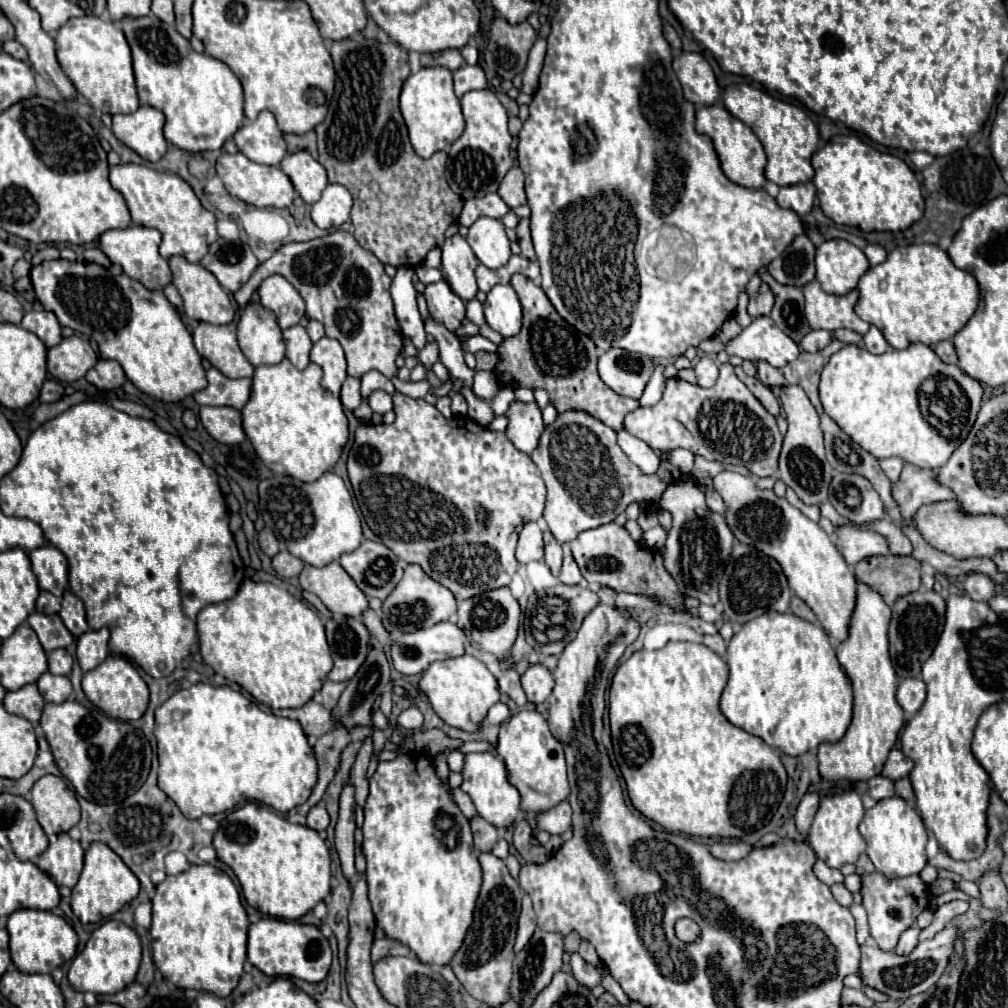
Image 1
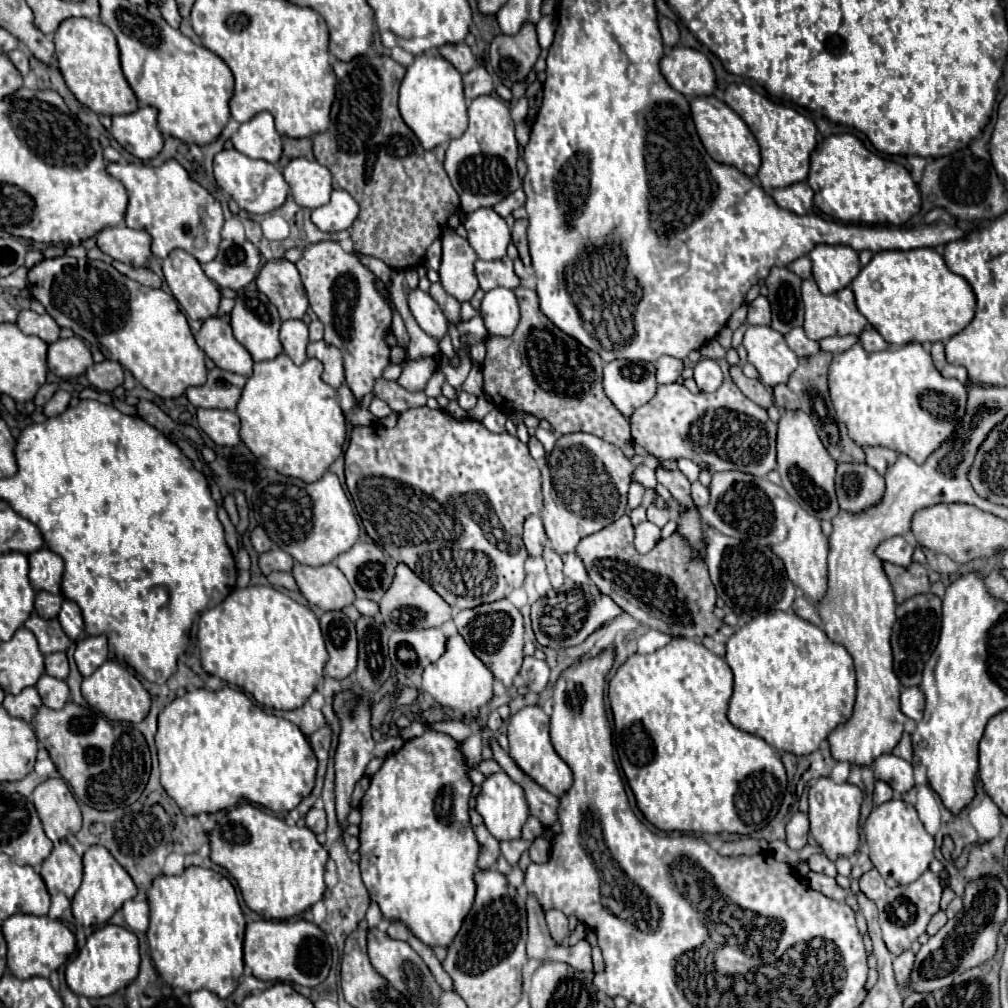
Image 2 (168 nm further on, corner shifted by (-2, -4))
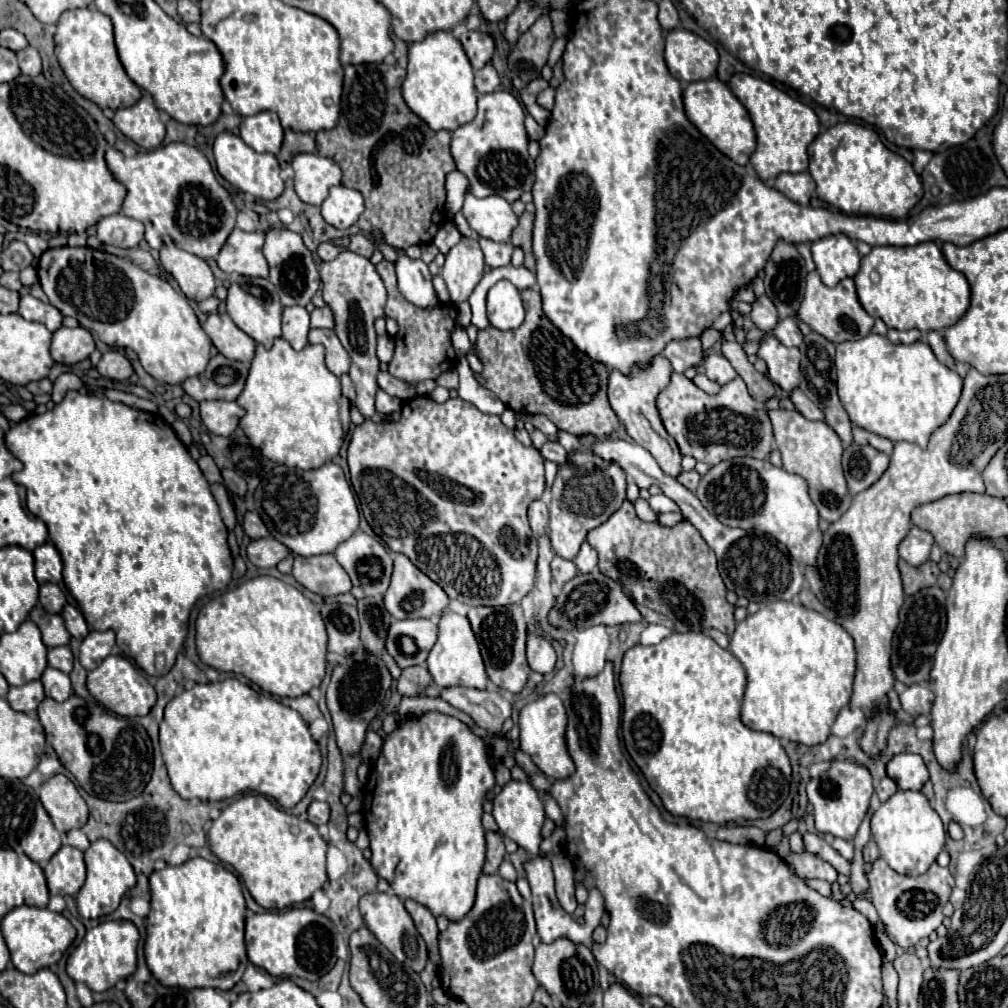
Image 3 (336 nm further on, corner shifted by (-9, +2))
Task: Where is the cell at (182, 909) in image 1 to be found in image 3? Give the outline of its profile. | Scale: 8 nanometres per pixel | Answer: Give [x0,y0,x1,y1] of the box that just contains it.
[144,858,248,990]

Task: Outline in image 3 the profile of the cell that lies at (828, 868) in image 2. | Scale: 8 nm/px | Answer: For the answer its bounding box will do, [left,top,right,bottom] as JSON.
[802,832,850,876]

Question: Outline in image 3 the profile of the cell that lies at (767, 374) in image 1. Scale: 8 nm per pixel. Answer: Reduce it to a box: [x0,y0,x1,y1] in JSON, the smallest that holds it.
[790,390,824,422]

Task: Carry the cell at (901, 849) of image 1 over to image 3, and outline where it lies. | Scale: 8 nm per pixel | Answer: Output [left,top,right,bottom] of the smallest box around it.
[872,790,946,874]

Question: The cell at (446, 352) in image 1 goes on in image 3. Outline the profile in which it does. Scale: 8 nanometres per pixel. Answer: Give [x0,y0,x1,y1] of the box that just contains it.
[394,250,438,308]

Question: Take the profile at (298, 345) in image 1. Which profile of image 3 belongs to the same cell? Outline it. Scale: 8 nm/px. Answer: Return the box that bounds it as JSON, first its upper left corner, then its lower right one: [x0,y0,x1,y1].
[282,306,310,350]

